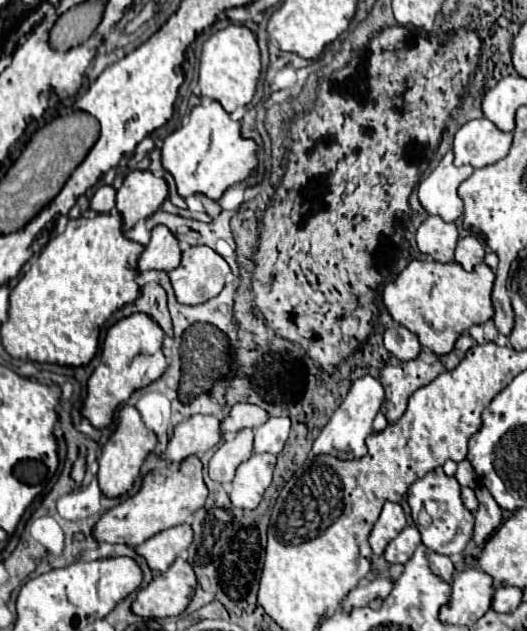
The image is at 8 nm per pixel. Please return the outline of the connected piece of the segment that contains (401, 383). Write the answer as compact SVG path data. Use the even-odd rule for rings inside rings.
M461 335L461 337L457 339L453 351L447 353L447 355L435 355L435 353L431 353L431 351L427 351L427 349L423 347L421 353L419 353L419 357L415 357L415 359L411 359L411 361L405 361L405 363L397 363L397 365L387 365L387 367L383 367L381 373L379 373L379 381L381 381L381 385L385 387L385 401L383 401L381 411L385 413L387 421L389 421L389 423L395 423L395 421L405 413L409 395L411 395L415 389L419 389L419 387L431 383L437 375L455 369L455 367L461 363L461 359L463 359L463 355L467 353L467 349L471 349L473 345L477 345L477 343L475 343L475 339L473 339L471 335Z

